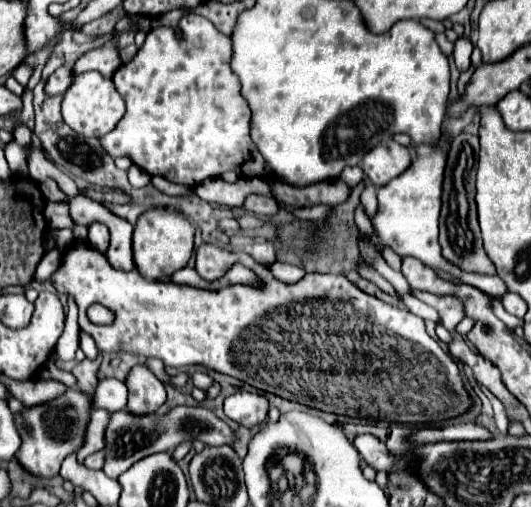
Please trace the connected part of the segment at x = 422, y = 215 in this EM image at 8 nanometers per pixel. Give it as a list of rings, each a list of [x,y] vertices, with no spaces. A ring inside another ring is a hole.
[[[444,138],[440,140],[438,146],[414,146],[416,158],[412,166],[400,174],[398,178],[390,180],[386,186],[378,188],[378,210],[370,218],[374,226],[374,234],[364,238],[378,250],[382,252],[384,248],[392,248],[398,256],[414,256],[426,266],[446,272],[454,276],[460,282],[472,284],[480,288],[484,294],[490,294],[494,298],[502,298],[502,294],[508,290],[506,284],[498,274],[478,274],[478,272],[466,272],[460,266],[446,262],[442,256],[442,248],[438,244],[438,216],[440,216],[440,194],[442,194],[442,178],[444,178],[444,166],[446,166],[446,146]]]

